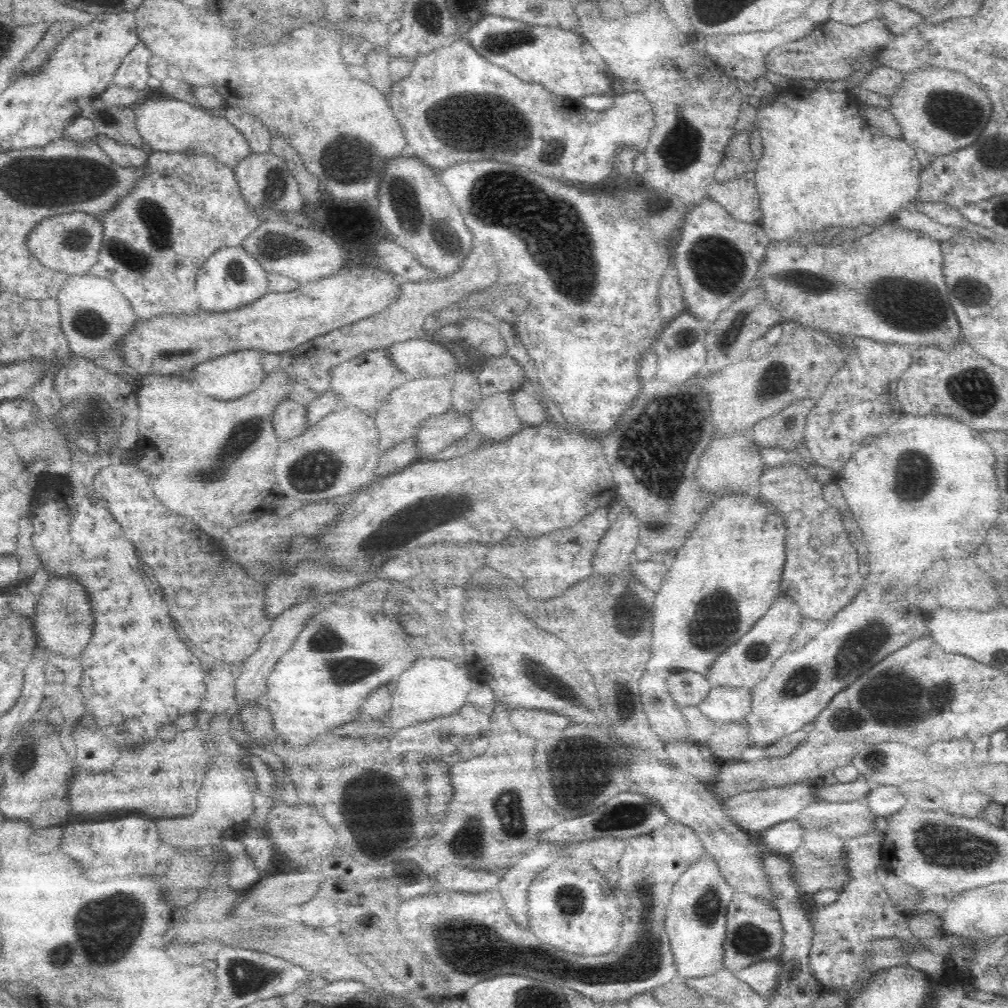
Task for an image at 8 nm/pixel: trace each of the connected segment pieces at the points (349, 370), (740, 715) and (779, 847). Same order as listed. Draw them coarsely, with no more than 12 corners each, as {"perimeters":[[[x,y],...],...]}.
{"perimeters":[[[386,347],[330,374],[342,406],[376,416],[406,382]],[[712,685],[697,706],[732,724],[751,711],[750,688]],[[795,819],[779,822],[759,834],[772,854],[790,854],[802,842]]]}

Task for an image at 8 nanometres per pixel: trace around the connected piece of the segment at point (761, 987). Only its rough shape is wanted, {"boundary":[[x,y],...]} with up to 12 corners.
{"boundary":[[768,959],[738,970],[736,977],[770,1000],[780,965]]}

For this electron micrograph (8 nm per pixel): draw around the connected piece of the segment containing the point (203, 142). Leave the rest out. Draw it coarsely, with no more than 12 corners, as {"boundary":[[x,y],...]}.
{"boundary":[[184,91],[132,106],[150,152],[251,155],[243,134]]}

